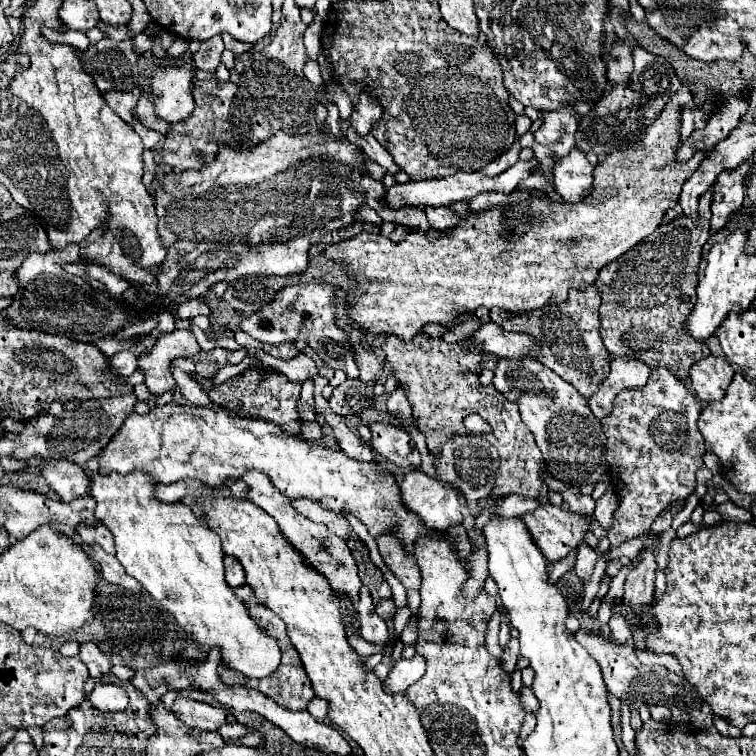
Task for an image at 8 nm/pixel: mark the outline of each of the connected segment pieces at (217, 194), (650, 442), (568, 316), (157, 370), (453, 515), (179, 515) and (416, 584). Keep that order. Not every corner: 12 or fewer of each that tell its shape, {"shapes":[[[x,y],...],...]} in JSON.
{"shapes":[[[274,134],[154,192],[172,304],[300,274],[362,150]],[[670,370],[602,420],[612,546],[696,488],[702,406]],[[600,292],[490,320],[538,340],[538,362],[590,398],[610,356]],[[186,328],[160,334],[138,370],[154,396],[176,388],[170,364],[198,354]],[[422,470],[400,482],[402,500],[428,528],[462,524],[452,486]],[[86,462],[116,558],[202,652],[266,678],[274,638],[224,580],[218,534],[142,470]],[[390,532],[376,536],[384,564],[404,584],[422,584],[416,560]]]}

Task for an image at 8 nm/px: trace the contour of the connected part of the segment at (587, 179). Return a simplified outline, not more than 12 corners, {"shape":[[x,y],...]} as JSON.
{"shape":[[578,148],[554,166],[566,202],[592,192],[594,166]]}

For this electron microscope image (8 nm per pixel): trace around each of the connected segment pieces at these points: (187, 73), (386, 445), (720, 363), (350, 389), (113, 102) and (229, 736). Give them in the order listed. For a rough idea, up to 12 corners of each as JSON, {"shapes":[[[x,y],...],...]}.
{"shapes":[[[192,62],[154,68],[154,112],[174,124],[194,110]],[[370,426],[370,446],[400,468],[420,468],[420,452],[402,428]],[[724,358],[690,368],[692,388],[706,402],[722,400],[734,376]],[[346,380],[334,388],[332,412],[360,414],[366,406],[366,384]],[[110,90],[102,98],[126,122],[132,122],[141,92]],[[238,724],[218,728],[224,740],[236,740],[248,734],[250,728]]]}

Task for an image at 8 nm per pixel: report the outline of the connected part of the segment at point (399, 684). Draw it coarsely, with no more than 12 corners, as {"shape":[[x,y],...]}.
{"shape":[[422,656],[400,660],[384,680],[386,692],[404,694],[424,676]]}

